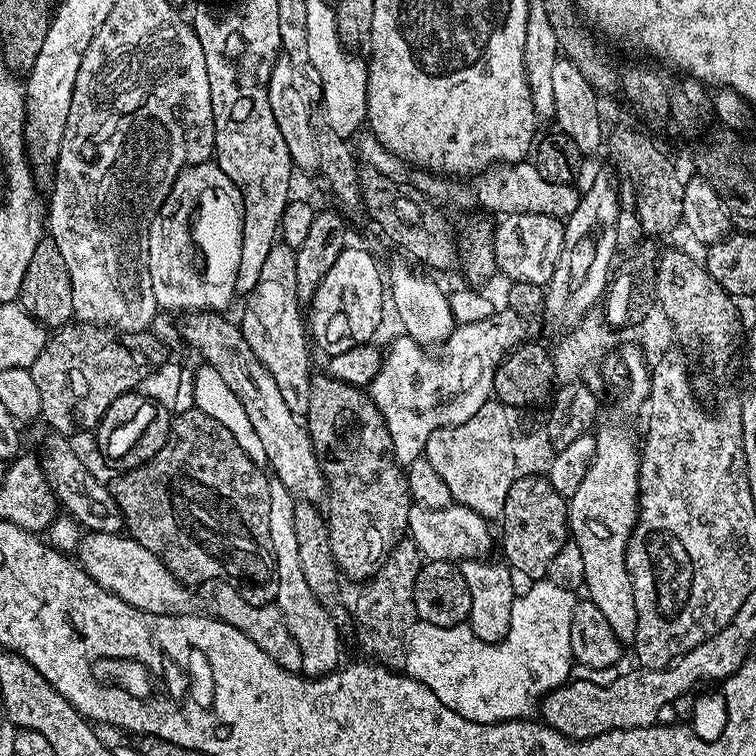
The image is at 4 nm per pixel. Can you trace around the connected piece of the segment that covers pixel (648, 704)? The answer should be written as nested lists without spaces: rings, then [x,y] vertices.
[[[649,670],[640,672],[633,679],[618,678],[604,686],[588,680],[573,679],[546,696],[542,704],[545,723],[572,739],[580,740],[612,732],[614,729],[653,727],[660,718],[653,710],[658,704],[650,689],[651,678],[655,673]]]

